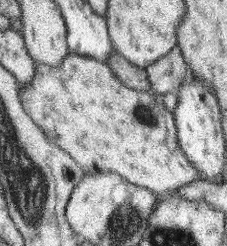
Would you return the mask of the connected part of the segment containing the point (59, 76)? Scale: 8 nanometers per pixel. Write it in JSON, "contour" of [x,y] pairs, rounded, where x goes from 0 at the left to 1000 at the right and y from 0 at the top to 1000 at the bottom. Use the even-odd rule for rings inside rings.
{"contour":[[[304,215],[269,264],[150,256],[145,329],[110,354],[88,346],[106,435],[198,549],[300,618],[370,683],[374,703],[515,699],[568,744],[656,764],[692,789],[727,789],[850,736],[885,736],[877,683],[841,663],[797,602],[767,463],[740,451],[692,386],[573,358],[471,256],[401,232]]]}

